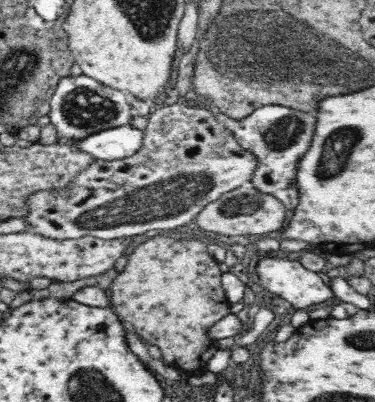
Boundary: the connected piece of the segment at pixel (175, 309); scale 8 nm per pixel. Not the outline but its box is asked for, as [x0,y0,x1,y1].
[108,235,228,375]

